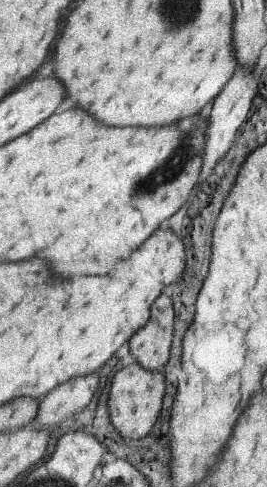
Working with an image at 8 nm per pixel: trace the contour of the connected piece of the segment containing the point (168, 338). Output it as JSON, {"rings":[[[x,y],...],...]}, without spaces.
{"rings":[[[167,291],[152,306],[152,317],[130,340],[130,354],[145,369],[162,369],[171,357],[175,329],[175,309]]]}

